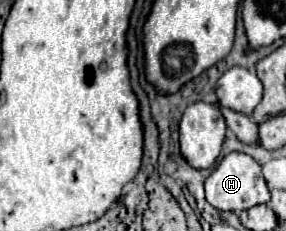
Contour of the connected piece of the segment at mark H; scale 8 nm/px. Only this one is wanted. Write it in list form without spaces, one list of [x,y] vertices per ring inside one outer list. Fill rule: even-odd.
[[[228,153],[206,179],[206,201],[218,211],[234,211],[234,213],[240,213],[260,203],[268,203],[270,191],[262,177],[260,165],[250,155]]]

